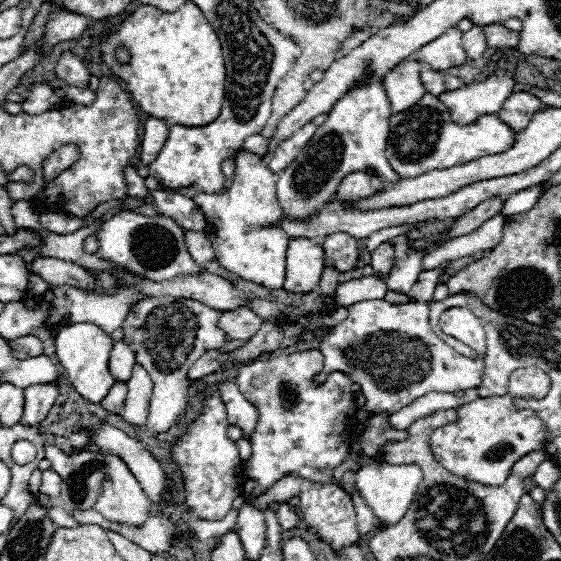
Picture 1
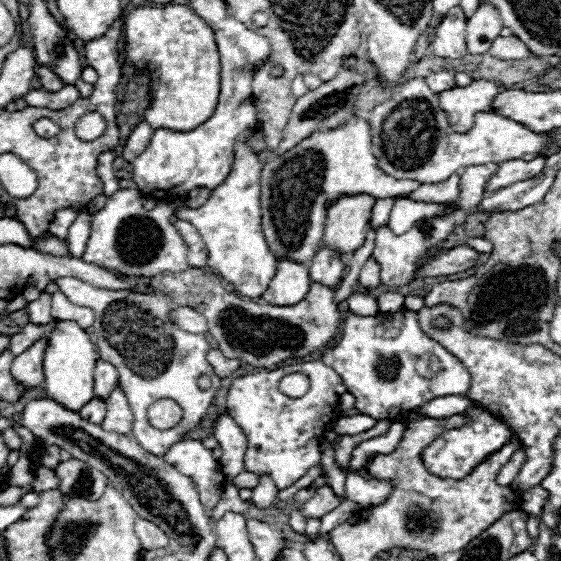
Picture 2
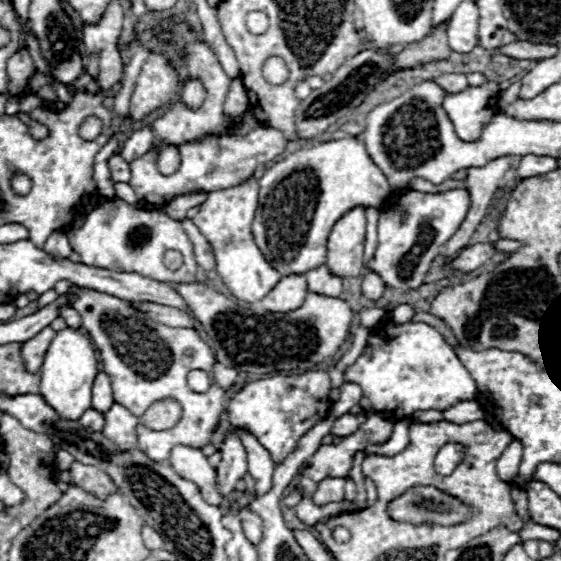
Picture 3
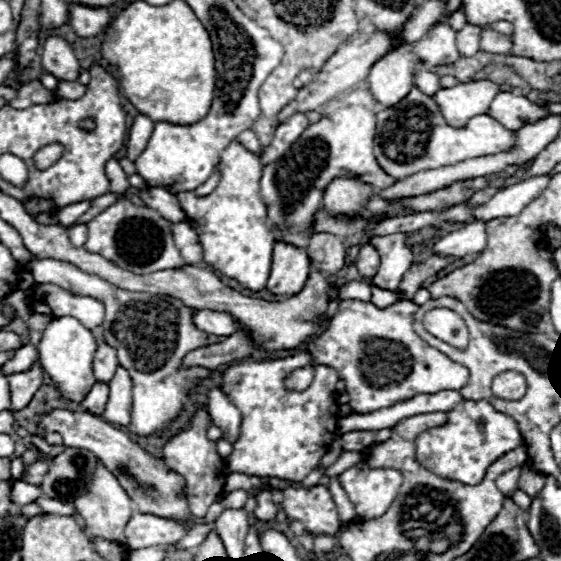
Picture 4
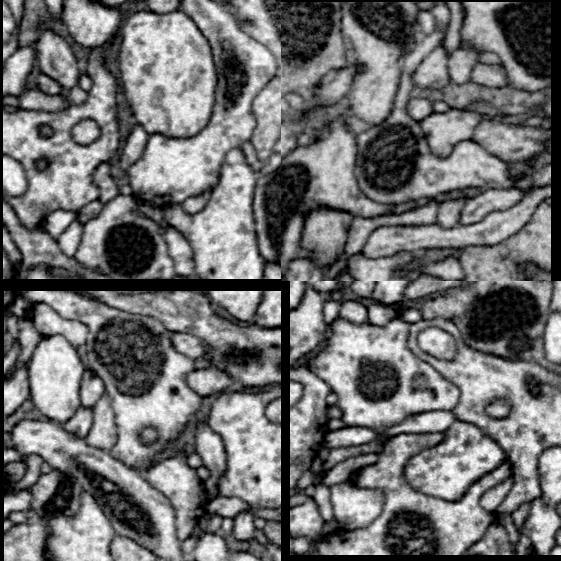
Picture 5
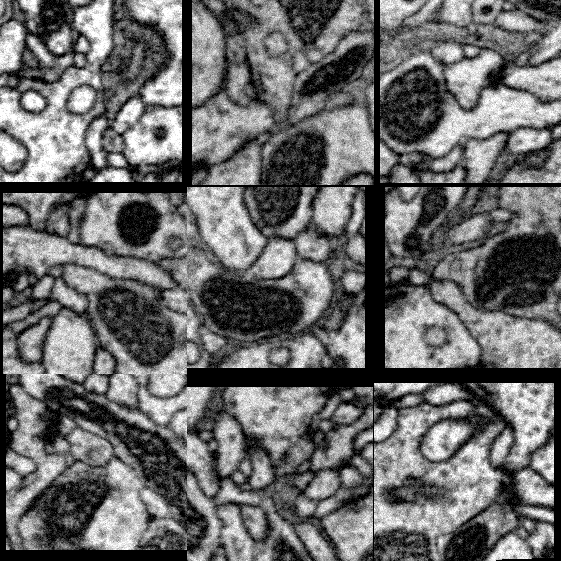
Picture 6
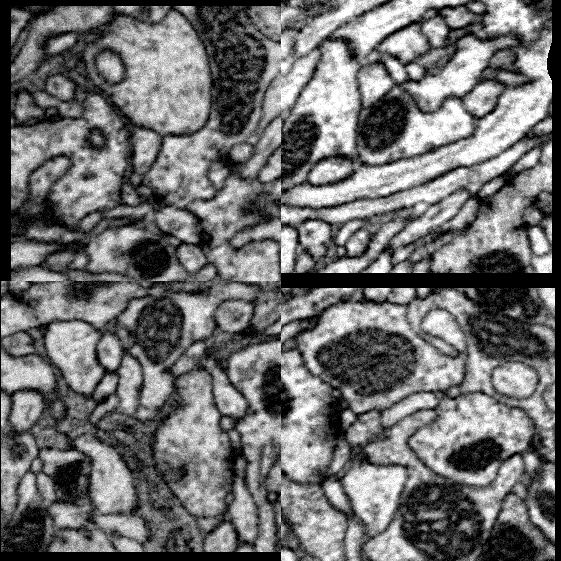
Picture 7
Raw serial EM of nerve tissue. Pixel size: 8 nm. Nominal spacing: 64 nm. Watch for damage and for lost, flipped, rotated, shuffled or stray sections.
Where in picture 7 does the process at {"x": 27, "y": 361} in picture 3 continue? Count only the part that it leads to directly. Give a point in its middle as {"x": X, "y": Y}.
{"x": 27, "y": 406}

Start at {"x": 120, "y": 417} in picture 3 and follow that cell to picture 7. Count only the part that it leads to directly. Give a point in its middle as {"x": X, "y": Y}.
{"x": 131, "y": 373}

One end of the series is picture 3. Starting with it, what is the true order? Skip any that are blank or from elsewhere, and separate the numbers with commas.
3, 6, 2, 5, 4, 1, 7

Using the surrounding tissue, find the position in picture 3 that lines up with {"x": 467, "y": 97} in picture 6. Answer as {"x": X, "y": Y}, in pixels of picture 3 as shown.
{"x": 465, "y": 126}

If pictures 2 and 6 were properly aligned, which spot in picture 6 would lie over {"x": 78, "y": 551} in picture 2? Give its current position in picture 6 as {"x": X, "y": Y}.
{"x": 82, "y": 518}

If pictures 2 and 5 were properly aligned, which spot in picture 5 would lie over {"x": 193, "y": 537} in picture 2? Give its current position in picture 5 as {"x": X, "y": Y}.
{"x": 171, "y": 560}

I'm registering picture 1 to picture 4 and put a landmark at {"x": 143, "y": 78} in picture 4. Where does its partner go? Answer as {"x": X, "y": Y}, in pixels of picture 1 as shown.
{"x": 155, "y": 83}

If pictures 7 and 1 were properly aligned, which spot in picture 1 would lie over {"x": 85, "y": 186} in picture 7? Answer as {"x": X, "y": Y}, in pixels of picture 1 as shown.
{"x": 93, "y": 173}

